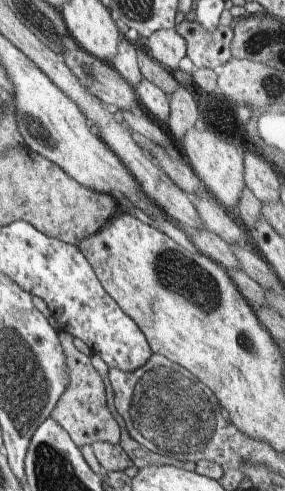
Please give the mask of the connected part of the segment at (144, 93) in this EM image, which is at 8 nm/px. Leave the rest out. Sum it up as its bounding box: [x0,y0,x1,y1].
[135,78,169,127]

